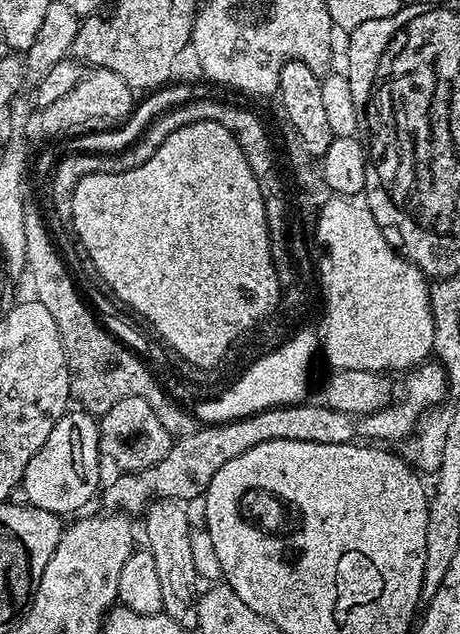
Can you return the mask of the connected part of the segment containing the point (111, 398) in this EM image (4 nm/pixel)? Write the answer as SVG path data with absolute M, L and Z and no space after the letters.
M33 197L26 198L23 213L23 233L27 233L25 266L28 274L33 274L32 294L51 313L55 325L59 325L59 337L63 341L69 366L69 389L72 398L76 402L78 399L81 402L78 404L90 413L103 413L111 409L115 401L123 401L123 397L143 397L143 401L147 401L147 405L155 409L155 417L159 417L163 429L167 429L167 433L174 440L191 437L191 433L195 433L199 426L197 418L169 398L168 393L157 384L157 378L149 372L146 360L106 330L94 308L86 300L86 304L81 300L53 239L37 212L37 203Z

